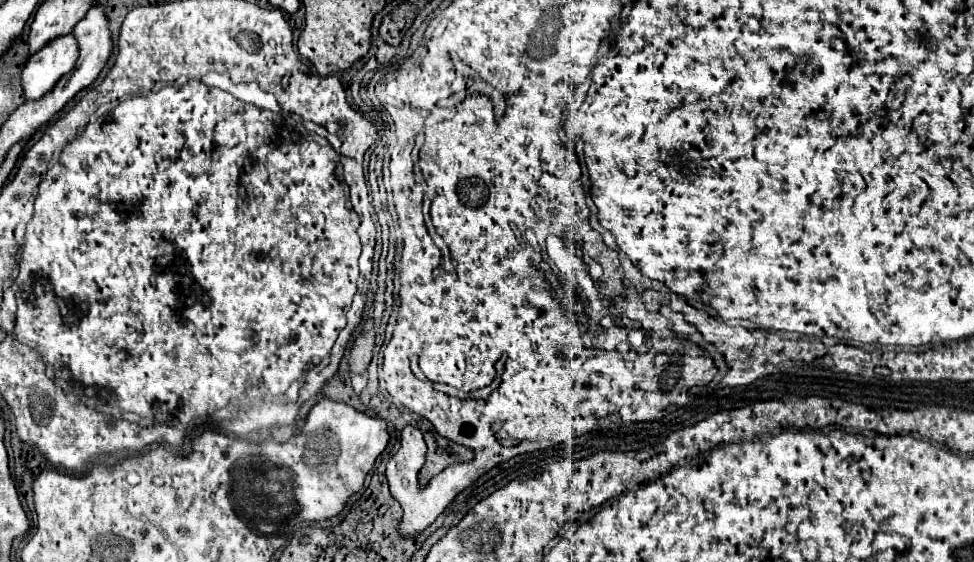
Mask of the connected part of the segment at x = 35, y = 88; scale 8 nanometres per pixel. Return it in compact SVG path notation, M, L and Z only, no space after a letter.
M72 33L62 35L60 39L52 39L48 47L42 47L34 53L24 71L22 71L22 87L26 99L40 99L58 83L58 79L72 71L78 59L78 43Z

